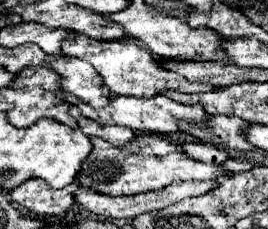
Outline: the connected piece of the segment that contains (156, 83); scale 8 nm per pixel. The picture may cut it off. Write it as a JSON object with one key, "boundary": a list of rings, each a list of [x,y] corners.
{"boundary":[[[76,35],[74,39],[66,39],[62,43],[62,53],[68,57],[80,57],[88,61],[104,79],[104,85],[114,95],[130,95],[130,97],[156,97],[166,91],[180,91],[180,93],[194,93],[194,83],[184,79],[176,71],[164,69],[156,59],[152,59],[142,47],[126,41],[96,41],[84,35]]]}

